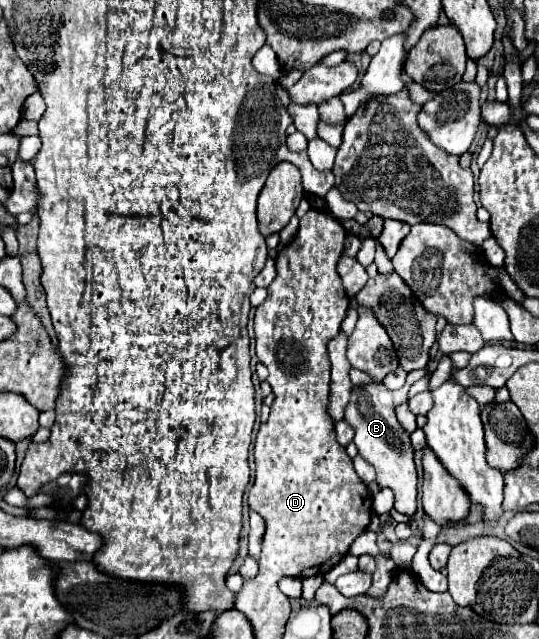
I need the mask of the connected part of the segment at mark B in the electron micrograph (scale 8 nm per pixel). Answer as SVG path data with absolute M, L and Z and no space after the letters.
M429 368L411 371L407 374L405 387L399 391L389 391L383 383L373 383L365 387L355 387L351 401L345 409L345 421L349 421L355 427L355 445L359 453L375 467L377 479L375 483L385 489L389 487L395 493L395 509L409 517L411 527L415 529L417 523L413 523L413 515L417 511L417 471L415 471L415 451L411 445L409 433L401 427L401 423L395 417L395 407L401 403L407 403L408 392L416 381L430 373Z

